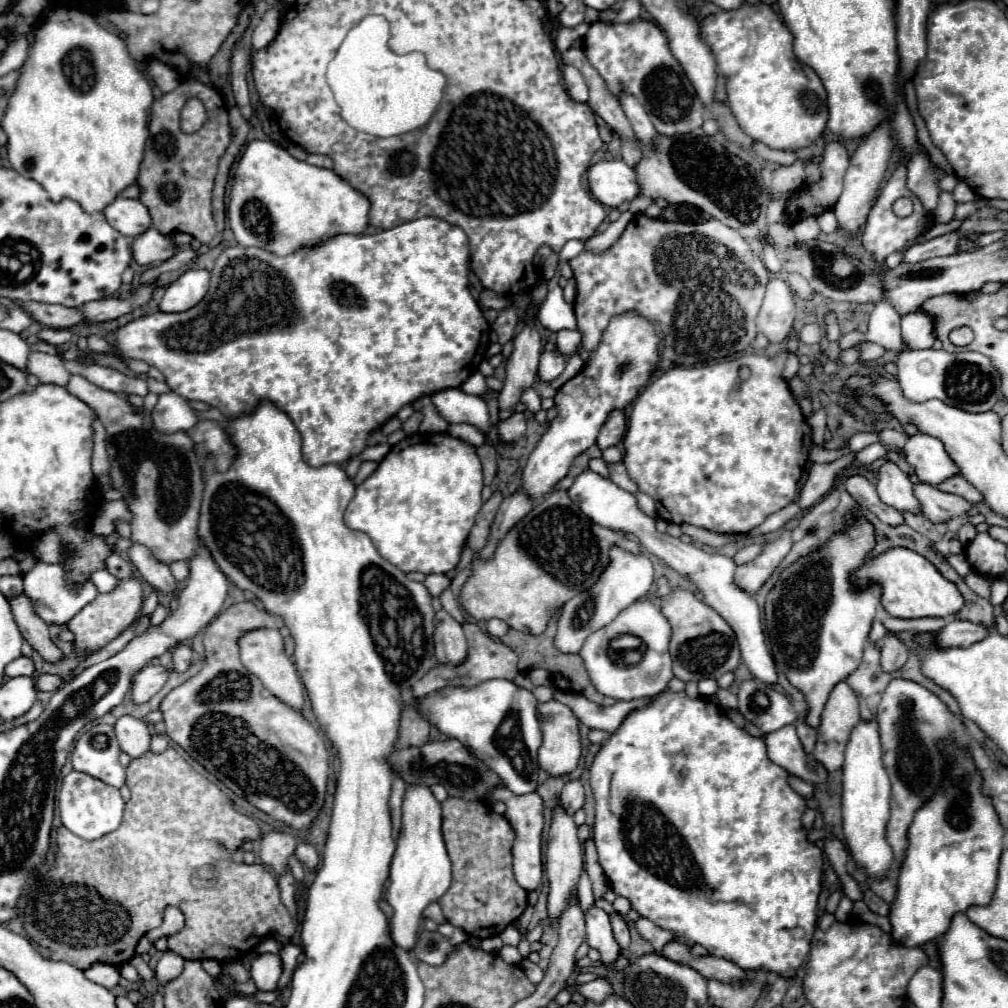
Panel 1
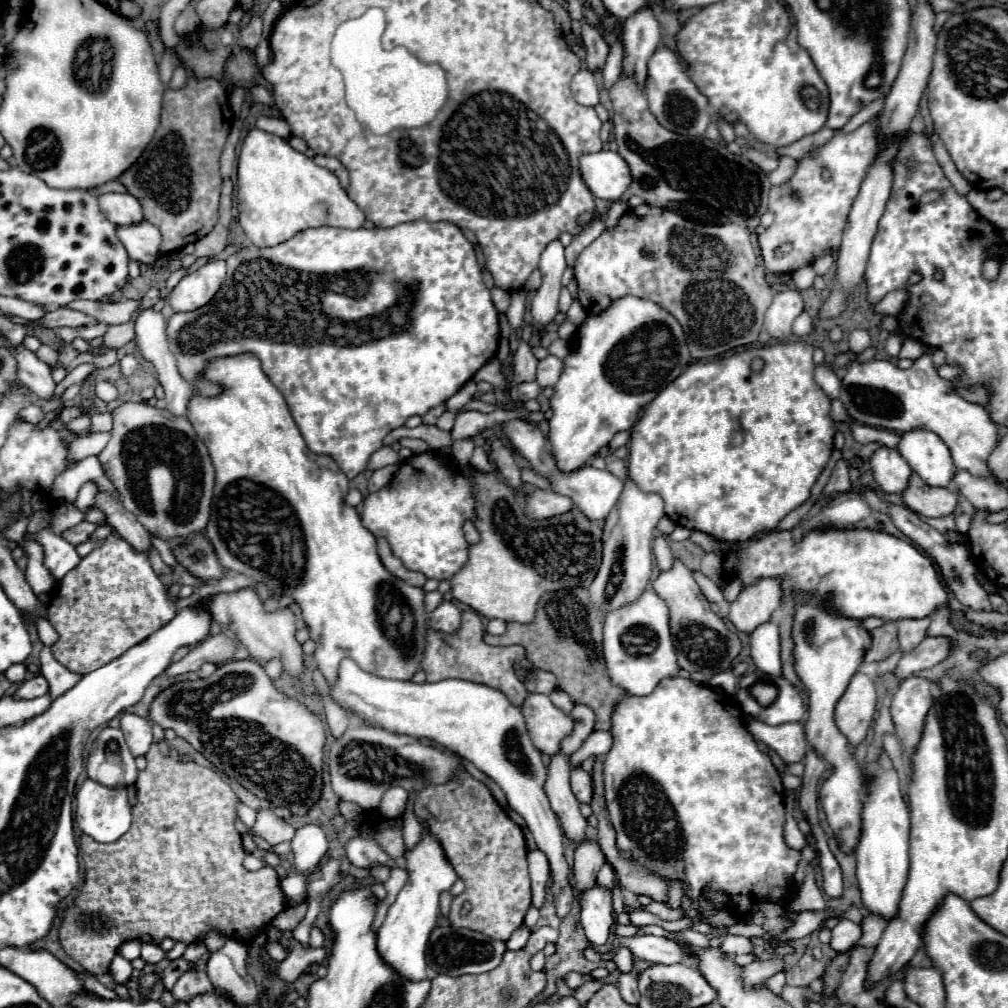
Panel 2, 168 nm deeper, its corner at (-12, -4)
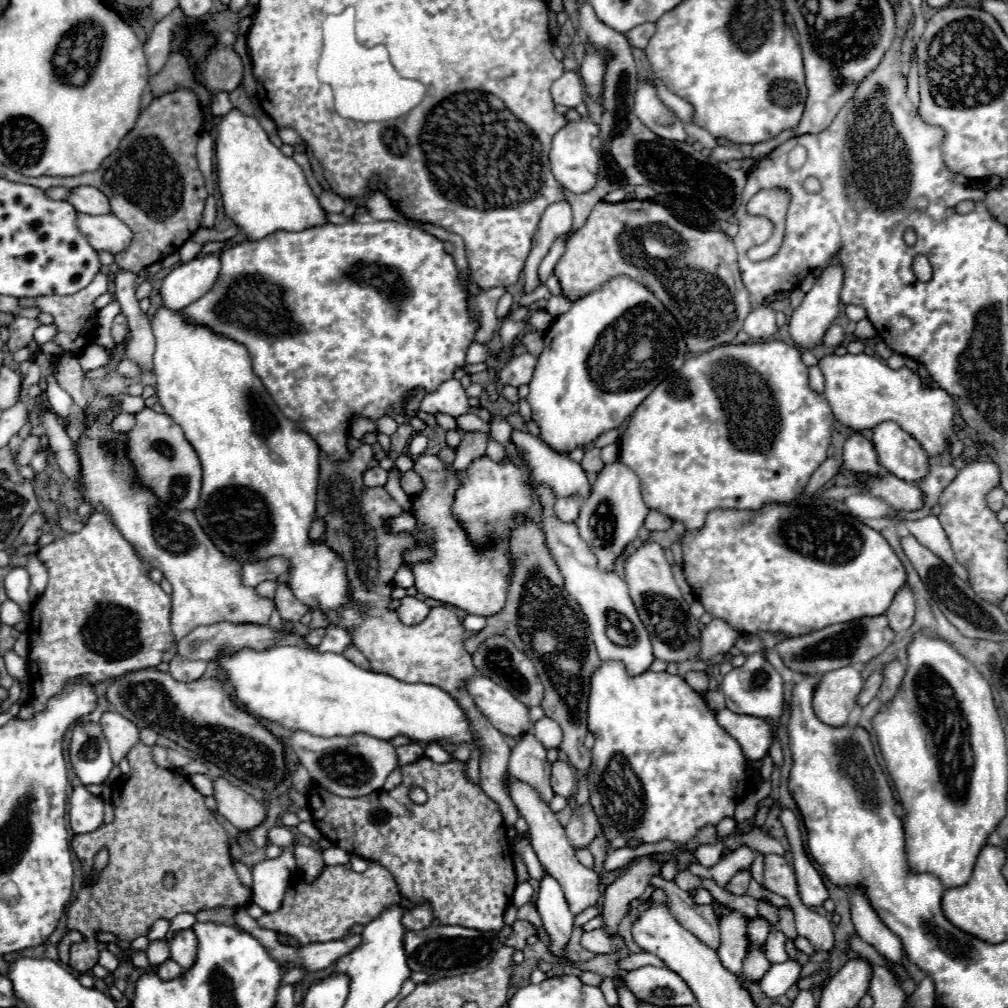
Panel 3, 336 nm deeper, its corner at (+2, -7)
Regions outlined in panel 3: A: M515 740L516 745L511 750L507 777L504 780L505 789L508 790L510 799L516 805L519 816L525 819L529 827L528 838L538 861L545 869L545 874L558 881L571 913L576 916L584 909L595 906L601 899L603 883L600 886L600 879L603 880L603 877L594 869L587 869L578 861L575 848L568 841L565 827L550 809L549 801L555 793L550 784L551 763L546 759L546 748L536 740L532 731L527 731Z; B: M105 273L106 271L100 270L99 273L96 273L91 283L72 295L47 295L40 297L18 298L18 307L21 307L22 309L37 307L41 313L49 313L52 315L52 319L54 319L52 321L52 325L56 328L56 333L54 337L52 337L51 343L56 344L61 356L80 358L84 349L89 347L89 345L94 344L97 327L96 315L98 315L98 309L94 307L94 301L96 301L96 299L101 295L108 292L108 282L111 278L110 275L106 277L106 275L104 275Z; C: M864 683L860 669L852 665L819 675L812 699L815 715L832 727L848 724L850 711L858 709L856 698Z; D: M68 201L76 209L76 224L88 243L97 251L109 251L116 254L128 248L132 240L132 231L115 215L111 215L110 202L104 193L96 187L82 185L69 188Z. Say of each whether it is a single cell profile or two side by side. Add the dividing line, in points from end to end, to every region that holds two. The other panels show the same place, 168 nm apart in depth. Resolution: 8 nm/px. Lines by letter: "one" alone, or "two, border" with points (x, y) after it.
A: two, border (507, 777), (527, 782), (548, 802)
B: one
C: one
D: two, border (77, 212), (86, 212), (88, 214), (110, 213)

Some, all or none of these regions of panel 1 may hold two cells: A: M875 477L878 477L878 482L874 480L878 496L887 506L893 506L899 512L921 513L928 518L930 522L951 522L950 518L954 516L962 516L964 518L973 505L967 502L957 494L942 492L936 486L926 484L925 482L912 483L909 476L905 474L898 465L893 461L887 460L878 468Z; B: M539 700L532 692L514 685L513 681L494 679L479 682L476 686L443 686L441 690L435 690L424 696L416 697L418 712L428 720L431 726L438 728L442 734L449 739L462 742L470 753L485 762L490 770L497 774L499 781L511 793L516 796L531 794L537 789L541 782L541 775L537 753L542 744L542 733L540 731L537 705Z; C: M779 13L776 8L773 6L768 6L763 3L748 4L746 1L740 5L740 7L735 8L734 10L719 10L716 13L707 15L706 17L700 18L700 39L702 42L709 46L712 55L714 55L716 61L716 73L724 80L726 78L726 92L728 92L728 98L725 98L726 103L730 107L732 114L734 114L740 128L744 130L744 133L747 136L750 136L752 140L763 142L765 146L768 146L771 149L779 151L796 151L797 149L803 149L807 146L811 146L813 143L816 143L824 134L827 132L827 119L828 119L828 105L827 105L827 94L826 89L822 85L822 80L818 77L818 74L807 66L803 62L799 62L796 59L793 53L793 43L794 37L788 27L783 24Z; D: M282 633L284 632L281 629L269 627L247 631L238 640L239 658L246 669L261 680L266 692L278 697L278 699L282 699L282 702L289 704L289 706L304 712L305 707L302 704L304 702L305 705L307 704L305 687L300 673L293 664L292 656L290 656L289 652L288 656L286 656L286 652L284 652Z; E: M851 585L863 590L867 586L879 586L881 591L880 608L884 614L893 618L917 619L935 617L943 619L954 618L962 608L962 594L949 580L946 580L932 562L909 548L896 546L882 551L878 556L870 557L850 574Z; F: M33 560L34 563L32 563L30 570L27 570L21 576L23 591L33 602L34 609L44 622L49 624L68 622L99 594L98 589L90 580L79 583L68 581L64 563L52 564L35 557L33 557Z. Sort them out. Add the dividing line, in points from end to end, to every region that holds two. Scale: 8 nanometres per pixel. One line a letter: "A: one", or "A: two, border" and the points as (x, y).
A: two, border (913, 483), (912, 490), (921, 512)
B: one
C: one
D: one
E: one
F: one

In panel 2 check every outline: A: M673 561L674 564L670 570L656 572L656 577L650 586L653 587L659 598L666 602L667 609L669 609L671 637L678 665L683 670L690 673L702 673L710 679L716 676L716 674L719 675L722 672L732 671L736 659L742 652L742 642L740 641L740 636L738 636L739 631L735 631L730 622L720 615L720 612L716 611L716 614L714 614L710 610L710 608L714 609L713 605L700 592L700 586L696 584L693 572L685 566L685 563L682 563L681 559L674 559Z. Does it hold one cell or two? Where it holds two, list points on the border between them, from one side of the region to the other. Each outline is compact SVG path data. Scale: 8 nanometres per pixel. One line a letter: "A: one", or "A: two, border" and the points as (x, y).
A: one

